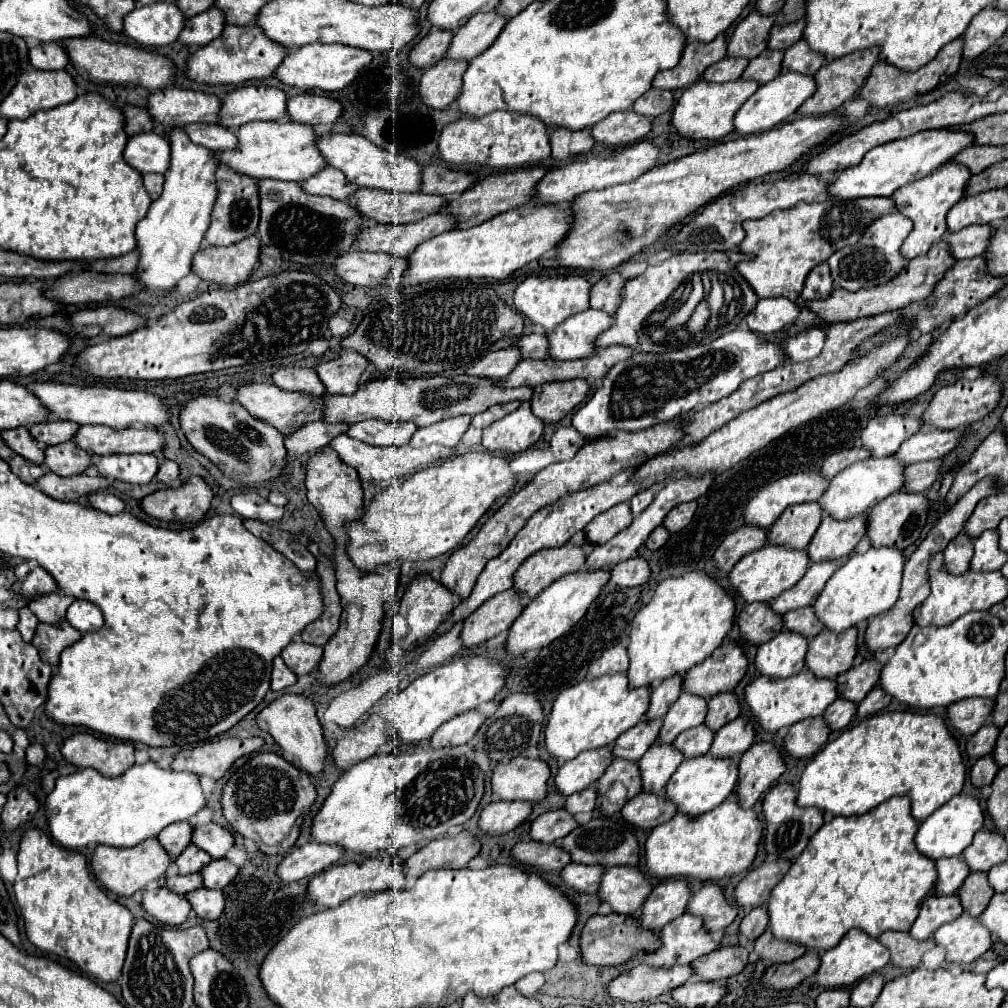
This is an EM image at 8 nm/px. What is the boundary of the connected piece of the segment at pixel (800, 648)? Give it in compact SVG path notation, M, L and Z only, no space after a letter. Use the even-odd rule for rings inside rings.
M780 632L770 642L758 646L754 666L756 672L770 678L788 678L804 668L804 654L808 642L794 632Z

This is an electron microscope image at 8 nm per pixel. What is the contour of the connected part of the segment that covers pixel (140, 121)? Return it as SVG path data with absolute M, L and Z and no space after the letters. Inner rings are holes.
M124 106L122 114L124 114L124 130L126 130L128 136L152 130L152 118L150 118L150 114L148 114L146 108Z

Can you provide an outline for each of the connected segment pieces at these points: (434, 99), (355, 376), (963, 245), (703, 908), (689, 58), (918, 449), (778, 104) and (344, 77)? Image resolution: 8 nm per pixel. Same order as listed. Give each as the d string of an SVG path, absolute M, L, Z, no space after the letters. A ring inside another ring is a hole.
M442 58L438 64L428 68L418 82L418 94L422 102L434 110L444 110L450 102L454 102L462 86L462 74L466 66L466 60Z
M348 350L340 358L322 362L320 366L316 366L316 372L318 372L320 380L324 382L328 394L332 394L332 396L334 394L352 394L360 386L360 376L368 368L368 364L370 362L362 354Z
M990 224L984 226L968 226L962 232L954 232L946 238L946 242L950 244L950 252L956 260L964 260L964 258L974 258L974 256L982 256L990 244L990 236L992 232L996 232L996 228L992 228Z
M706 884L700 892L696 892L686 908L688 914L700 916L704 920L706 932L724 930L736 918L736 908L730 906L716 884Z
M720 34L718 38L714 38L708 44L688 42L682 50L678 66L672 70L658 72L652 82L652 88L678 90L678 88L694 84L710 64L716 64L718 60L722 60L726 56L726 44L728 42L726 42L724 34Z
M922 428L918 434L910 436L908 440L904 440L904 444L900 444L898 452L894 452L894 458L900 460L900 464L904 466L924 462L924 460L936 460L946 452L950 452L958 444L962 434L964 430L942 432L942 430Z
M782 72L768 84L762 84L744 102L744 106L740 106L740 110L734 116L734 132L742 134L742 136L750 136L750 134L758 134L758 132L774 128L776 124L788 120L800 108L800 104L814 94L814 90L816 90L814 76L804 76L804 74L796 74L796 72Z
M306 44L286 54L286 60L280 62L276 74L272 74L278 82L286 86L294 86L300 90L314 90L320 88L324 92L334 92L348 86L358 72L370 64L372 56L366 50L344 46L344 44Z

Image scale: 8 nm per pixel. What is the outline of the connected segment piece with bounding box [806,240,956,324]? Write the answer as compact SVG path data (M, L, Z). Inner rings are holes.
M940 240L924 256L912 258L910 264L888 284L868 286L868 288L862 288L860 292L848 292L844 288L838 288L826 300L808 302L806 306L814 312L814 316L818 316L820 320L826 320L828 324L850 322L850 320L858 320L858 318L866 318L866 316L884 314L884 312L896 312L898 308L906 308L908 304L926 300L934 292L936 284L942 280L944 272L948 268L952 268L952 264L956 264L956 262L952 260L952 256L948 256L948 248L944 248L944 240Z

